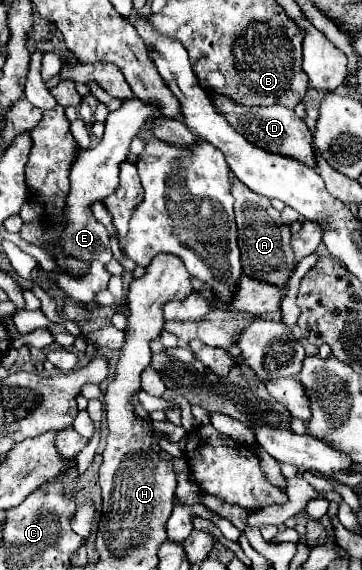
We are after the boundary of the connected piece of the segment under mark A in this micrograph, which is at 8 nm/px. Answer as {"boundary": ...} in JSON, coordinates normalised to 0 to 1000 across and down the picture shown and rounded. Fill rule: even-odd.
{"boundary":[[[644,314],[638,342],[649,346],[649,384],[660,402],[660,433],[671,447],[671,475],[688,486],[743,493],[754,500],[793,500],[798,482],[815,468],[809,440],[804,440],[804,409],[798,395],[771,391],[771,370],[760,370],[738,346],[699,339],[677,321]]]}

